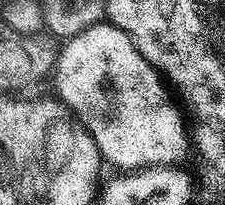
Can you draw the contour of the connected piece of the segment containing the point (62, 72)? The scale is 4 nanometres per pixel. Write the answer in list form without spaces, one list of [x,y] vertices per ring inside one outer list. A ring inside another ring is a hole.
[[[100,23],[87,26],[82,33],[68,38],[57,58],[56,77],[56,96],[73,110],[85,128],[93,134],[102,158],[108,164],[110,161],[111,164],[118,165],[118,170],[132,171],[150,165],[171,165],[180,162],[180,157],[185,153],[185,145],[187,149],[186,118],[175,104],[157,68],[147,63],[147,59],[143,59],[133,40],[117,25]]]

